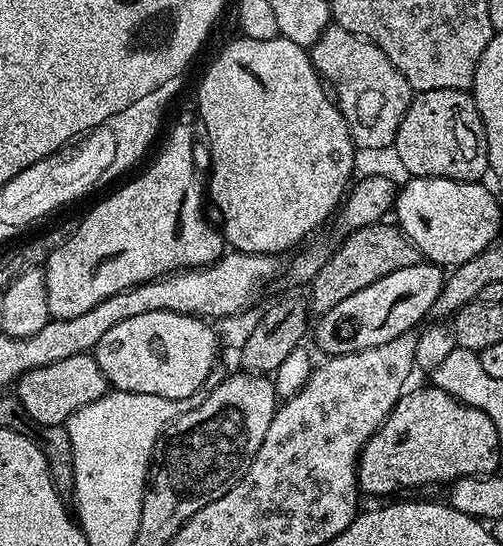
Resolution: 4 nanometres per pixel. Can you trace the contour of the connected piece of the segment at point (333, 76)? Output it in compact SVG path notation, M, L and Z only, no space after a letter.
M330 24L322 32L320 39L310 47L310 57L313 68L330 87L334 101L350 128L353 143L361 151L384 150L387 146L389 149L395 143L398 136L398 124L402 124L402 116L406 116L410 108L414 91L412 85L406 80L406 76L402 76L402 72L398 72L398 68L390 64L386 52L382 52L382 48L378 48L374 43L354 36L354 32L346 32L346 28L338 28Z

